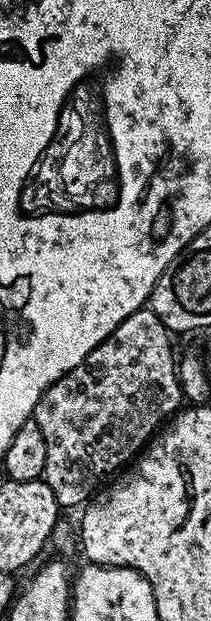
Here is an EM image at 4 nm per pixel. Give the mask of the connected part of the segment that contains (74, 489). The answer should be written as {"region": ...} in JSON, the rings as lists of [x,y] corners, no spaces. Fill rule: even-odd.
{"region":[[[151,307],[140,308],[127,316],[101,344],[94,346],[87,358],[74,366],[74,370],[58,378],[58,382],[51,384],[42,398],[38,398],[34,419],[38,430],[42,430],[42,438],[46,438],[43,479],[54,490],[62,508],[76,506],[82,501],[85,503],[89,496],[84,490],[110,477],[118,468],[123,469],[181,407],[178,356],[172,353],[171,339],[173,337],[158,314],[154,314]]]}

